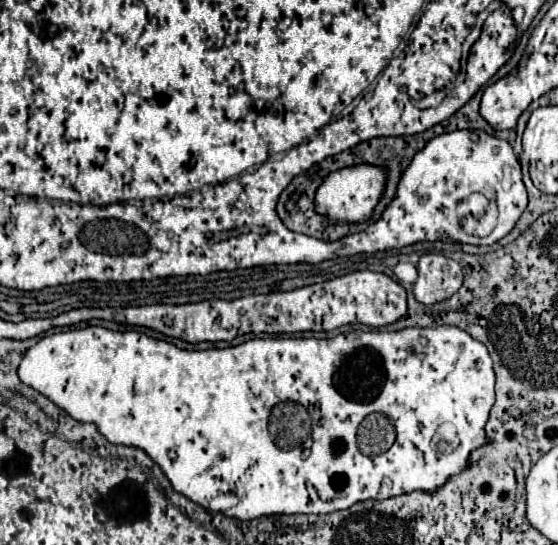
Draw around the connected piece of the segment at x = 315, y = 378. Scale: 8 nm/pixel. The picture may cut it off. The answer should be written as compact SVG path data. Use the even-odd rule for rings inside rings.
M85 327L73 329L65 333L53 333L35 343L19 365L19 379L25 385L31 385L41 395L51 399L57 407L67 411L75 421L95 423L99 433L105 435L115 445L131 445L143 449L165 473L171 481L173 489L193 503L199 503L209 511L209 505L219 495L235 495L237 505L227 509L227 517L235 517L241 521L257 519L263 515L295 515L295 513L333 513L339 509L349 509L351 505L367 499L389 499L395 495L405 495L417 489L435 491L441 487L453 473L459 473L467 467L467 457L473 449L485 443L485 423L489 419L489 409L495 403L495 373L491 365L491 357L487 347L475 341L469 333L457 327L431 327L431 329L401 329L401 331L351 331L341 333L331 339L251 339L235 347L227 349L207 349L207 351L183 351L167 341L151 339L137 331L115 333L105 327ZM403 347L423 347L425 357L419 359L407 353ZM311 411L319 411L319 419L315 423L315 415ZM443 423L451 423L449 447L443 447L437 431Z

